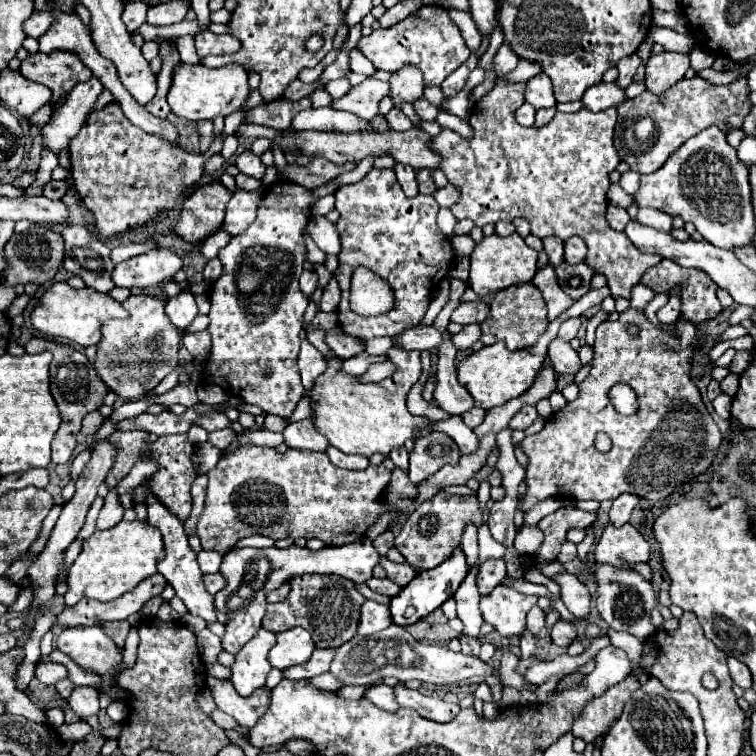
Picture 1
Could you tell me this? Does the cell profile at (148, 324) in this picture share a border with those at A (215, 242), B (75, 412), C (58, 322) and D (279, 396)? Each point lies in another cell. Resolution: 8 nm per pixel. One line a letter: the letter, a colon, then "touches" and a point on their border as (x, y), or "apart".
A: apart
B: touches (100, 377)
C: touches (113, 318)
D: apart

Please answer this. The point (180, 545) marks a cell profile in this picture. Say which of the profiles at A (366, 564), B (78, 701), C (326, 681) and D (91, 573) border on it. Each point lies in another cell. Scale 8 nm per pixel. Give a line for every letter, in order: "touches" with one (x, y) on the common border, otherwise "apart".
A: touches (214, 601)
B: apart
C: apart
D: touches (162, 542)

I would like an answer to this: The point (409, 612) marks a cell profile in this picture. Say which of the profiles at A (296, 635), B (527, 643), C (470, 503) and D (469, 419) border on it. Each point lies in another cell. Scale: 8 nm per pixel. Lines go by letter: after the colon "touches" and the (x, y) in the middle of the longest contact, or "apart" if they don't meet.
A: apart
B: apart
C: touches (440, 563)
D: apart

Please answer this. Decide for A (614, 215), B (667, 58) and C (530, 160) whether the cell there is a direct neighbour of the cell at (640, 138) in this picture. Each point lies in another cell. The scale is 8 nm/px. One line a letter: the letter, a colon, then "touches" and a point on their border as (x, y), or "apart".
A: apart
B: touches (666, 89)
C: touches (613, 134)

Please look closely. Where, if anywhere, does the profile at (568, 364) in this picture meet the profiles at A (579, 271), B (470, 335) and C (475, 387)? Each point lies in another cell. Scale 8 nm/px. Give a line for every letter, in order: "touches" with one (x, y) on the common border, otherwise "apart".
A: apart
B: apart
C: touches (548, 345)

